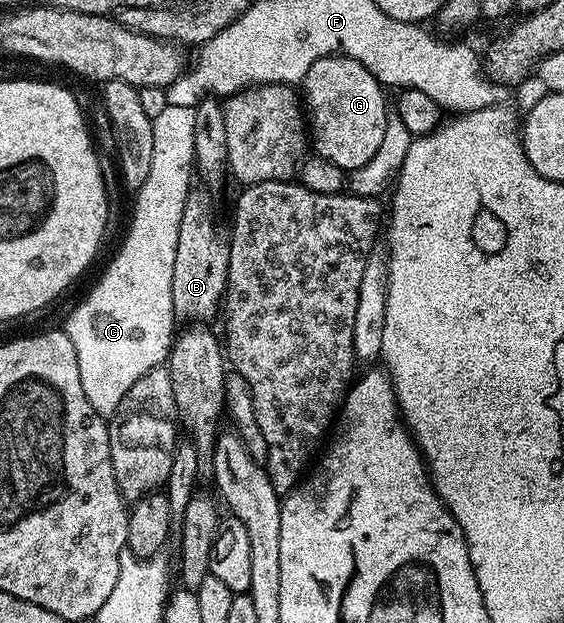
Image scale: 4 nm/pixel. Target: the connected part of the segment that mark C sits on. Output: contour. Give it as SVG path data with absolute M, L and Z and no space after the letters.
M166 106L164 108L164 112L160 112L160 116L156 116L153 119L154 123L152 124L152 164L148 168L148 180L144 180L144 184L136 192L135 198L138 199L136 199L134 202L134 219L132 219L130 222L130 231L127 232L126 239L123 240L122 247L120 247L118 250L118 255L116 255L115 258L107 264L106 271L104 271L102 274L102 279L100 279L99 282L96 283L95 286L87 292L86 299L84 299L83 302L80 303L79 306L71 312L70 319L68 319L66 323L64 323L66 335L72 340L72 348L76 348L76 364L80 364L80 384L84 384L84 396L88 396L88 404L92 404L92 408L96 408L96 412L103 416L114 415L114 413L116 412L116 408L120 404L120 400L124 400L124 396L128 396L128 388L132 388L132 384L136 384L136 380L140 380L140 376L144 376L144 372L148 372L152 368L163 365L163 363L165 363L167 359L169 359L170 345L173 344L176 337L176 329L174 330L174 326L176 327L176 319L174 316L174 309L172 308L172 263L176 261L176 236L180 236L180 216L184 216L184 204L188 200L188 196L190 195L190 191L192 189L192 183L190 183L190 170L192 174L192 167L195 165L194 133L196 132L196 109L193 106L189 106L188 108Z

